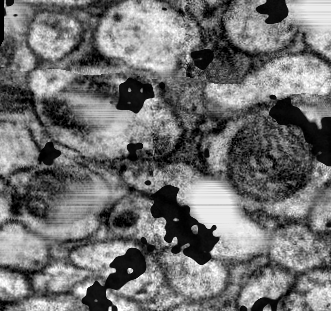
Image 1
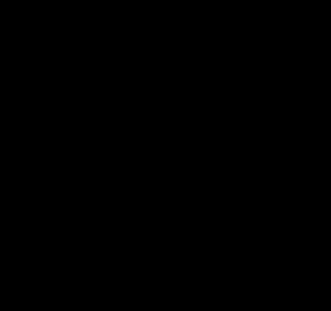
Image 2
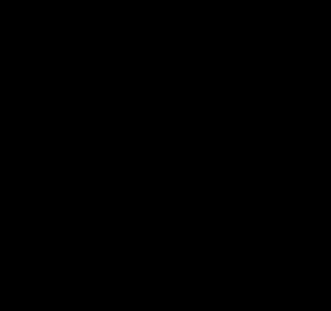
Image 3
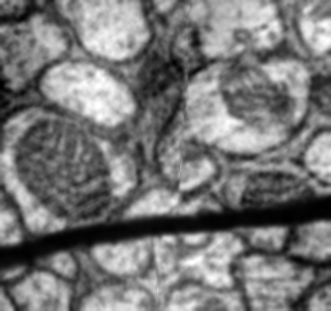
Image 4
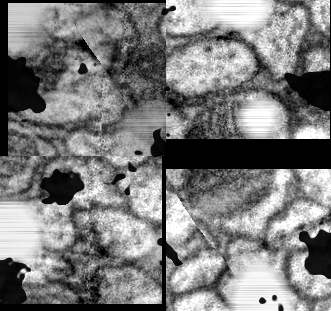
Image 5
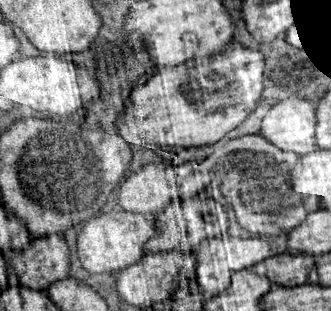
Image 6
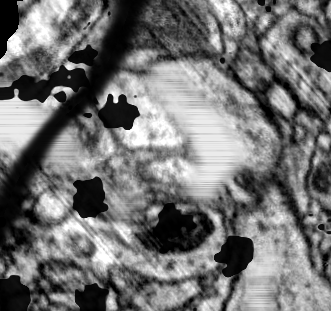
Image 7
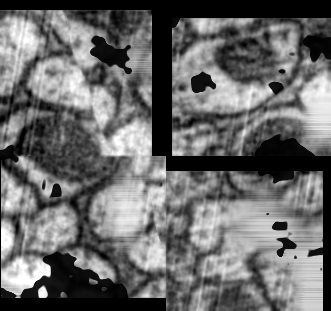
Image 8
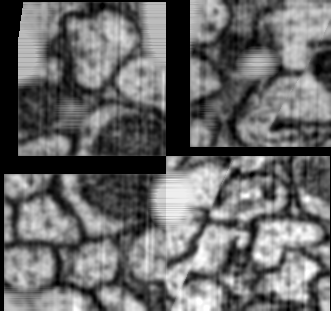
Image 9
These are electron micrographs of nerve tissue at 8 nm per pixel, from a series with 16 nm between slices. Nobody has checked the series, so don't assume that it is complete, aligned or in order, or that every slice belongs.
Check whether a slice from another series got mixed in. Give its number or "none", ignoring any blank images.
7

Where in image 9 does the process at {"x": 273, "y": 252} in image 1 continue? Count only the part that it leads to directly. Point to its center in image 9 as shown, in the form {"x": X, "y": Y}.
{"x": 97, "y": 263}

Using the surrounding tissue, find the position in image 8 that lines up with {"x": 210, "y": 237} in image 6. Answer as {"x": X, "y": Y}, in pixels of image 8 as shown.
{"x": 200, "y": 196}

